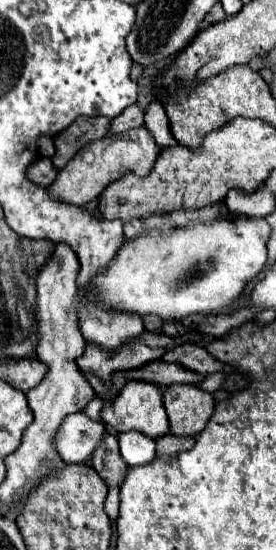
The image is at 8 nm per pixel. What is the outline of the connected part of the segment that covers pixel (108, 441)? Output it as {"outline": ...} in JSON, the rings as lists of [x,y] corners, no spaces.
{"outline":[[[105,434],[97,450],[91,454],[91,466],[107,486],[119,486],[127,474],[127,466],[119,454],[119,444],[113,434]]]}

